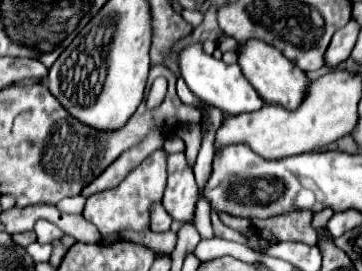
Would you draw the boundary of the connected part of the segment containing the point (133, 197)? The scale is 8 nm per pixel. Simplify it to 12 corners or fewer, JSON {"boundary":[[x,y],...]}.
{"boundary":[[167,152],[119,186],[89,196],[83,216],[101,236],[147,230],[163,198]]}

